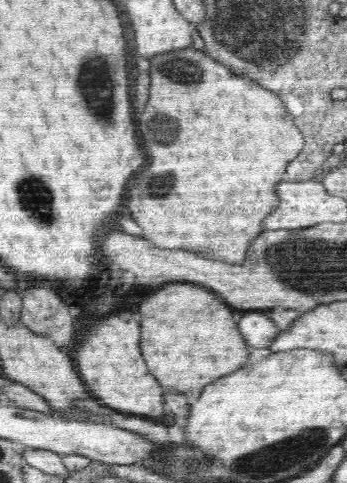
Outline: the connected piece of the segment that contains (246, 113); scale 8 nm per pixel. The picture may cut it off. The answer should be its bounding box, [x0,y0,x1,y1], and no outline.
[124,48,304,264]

